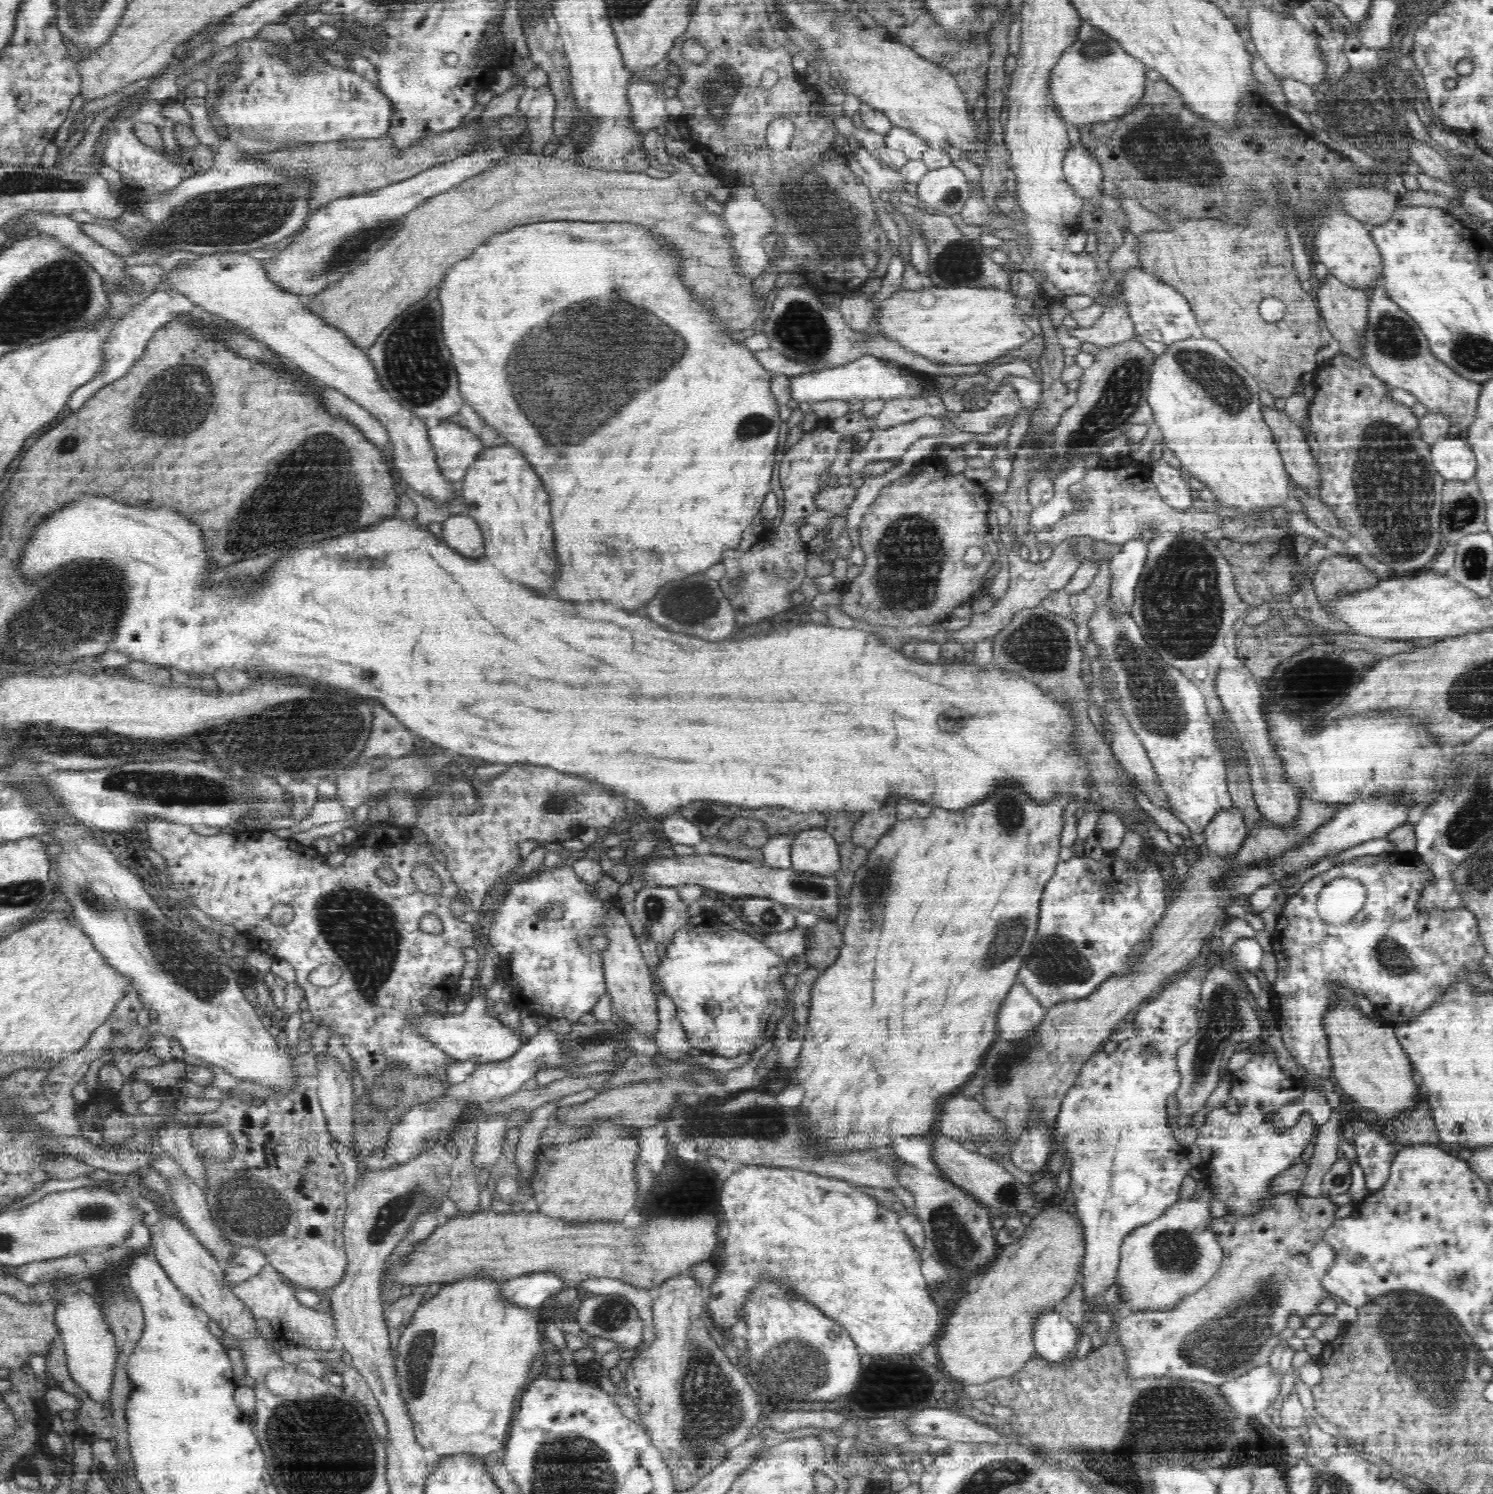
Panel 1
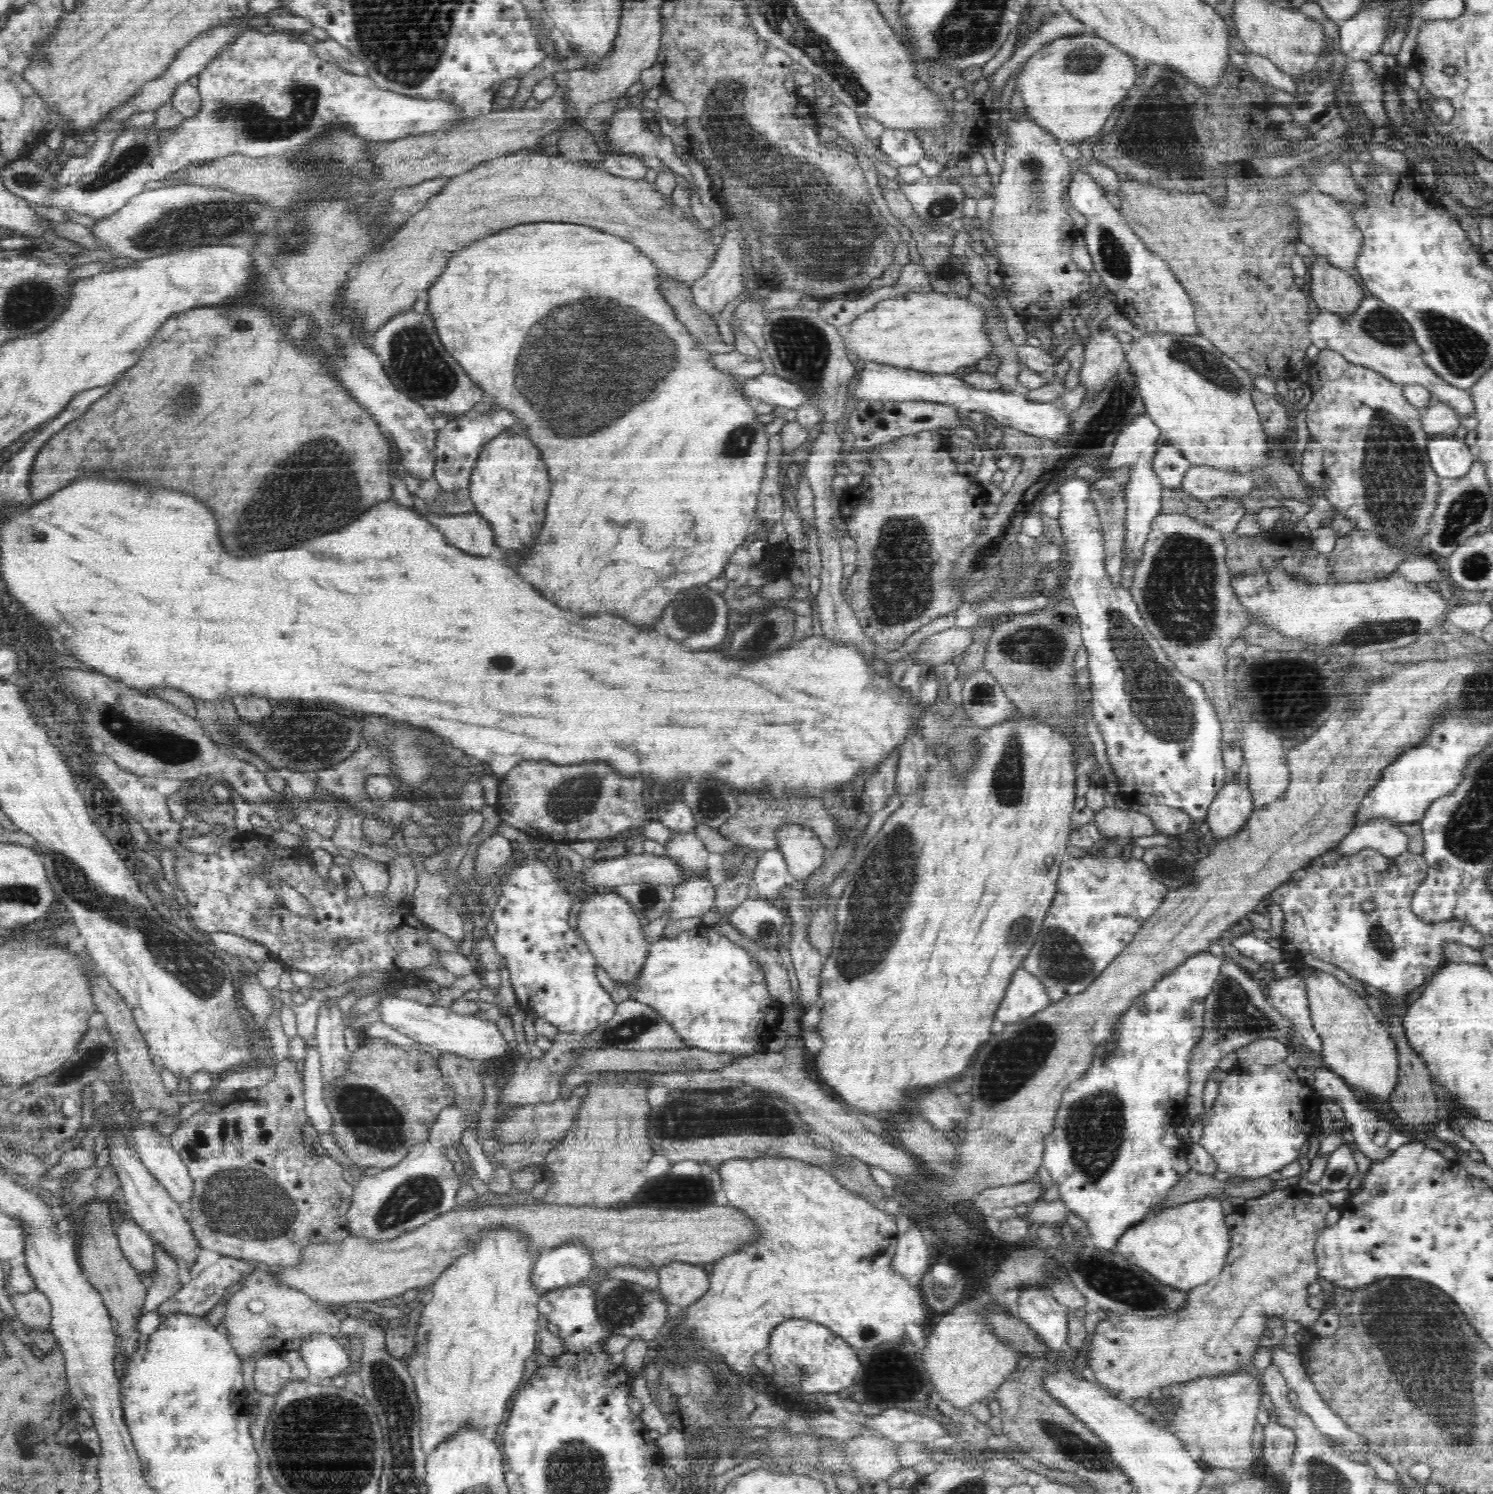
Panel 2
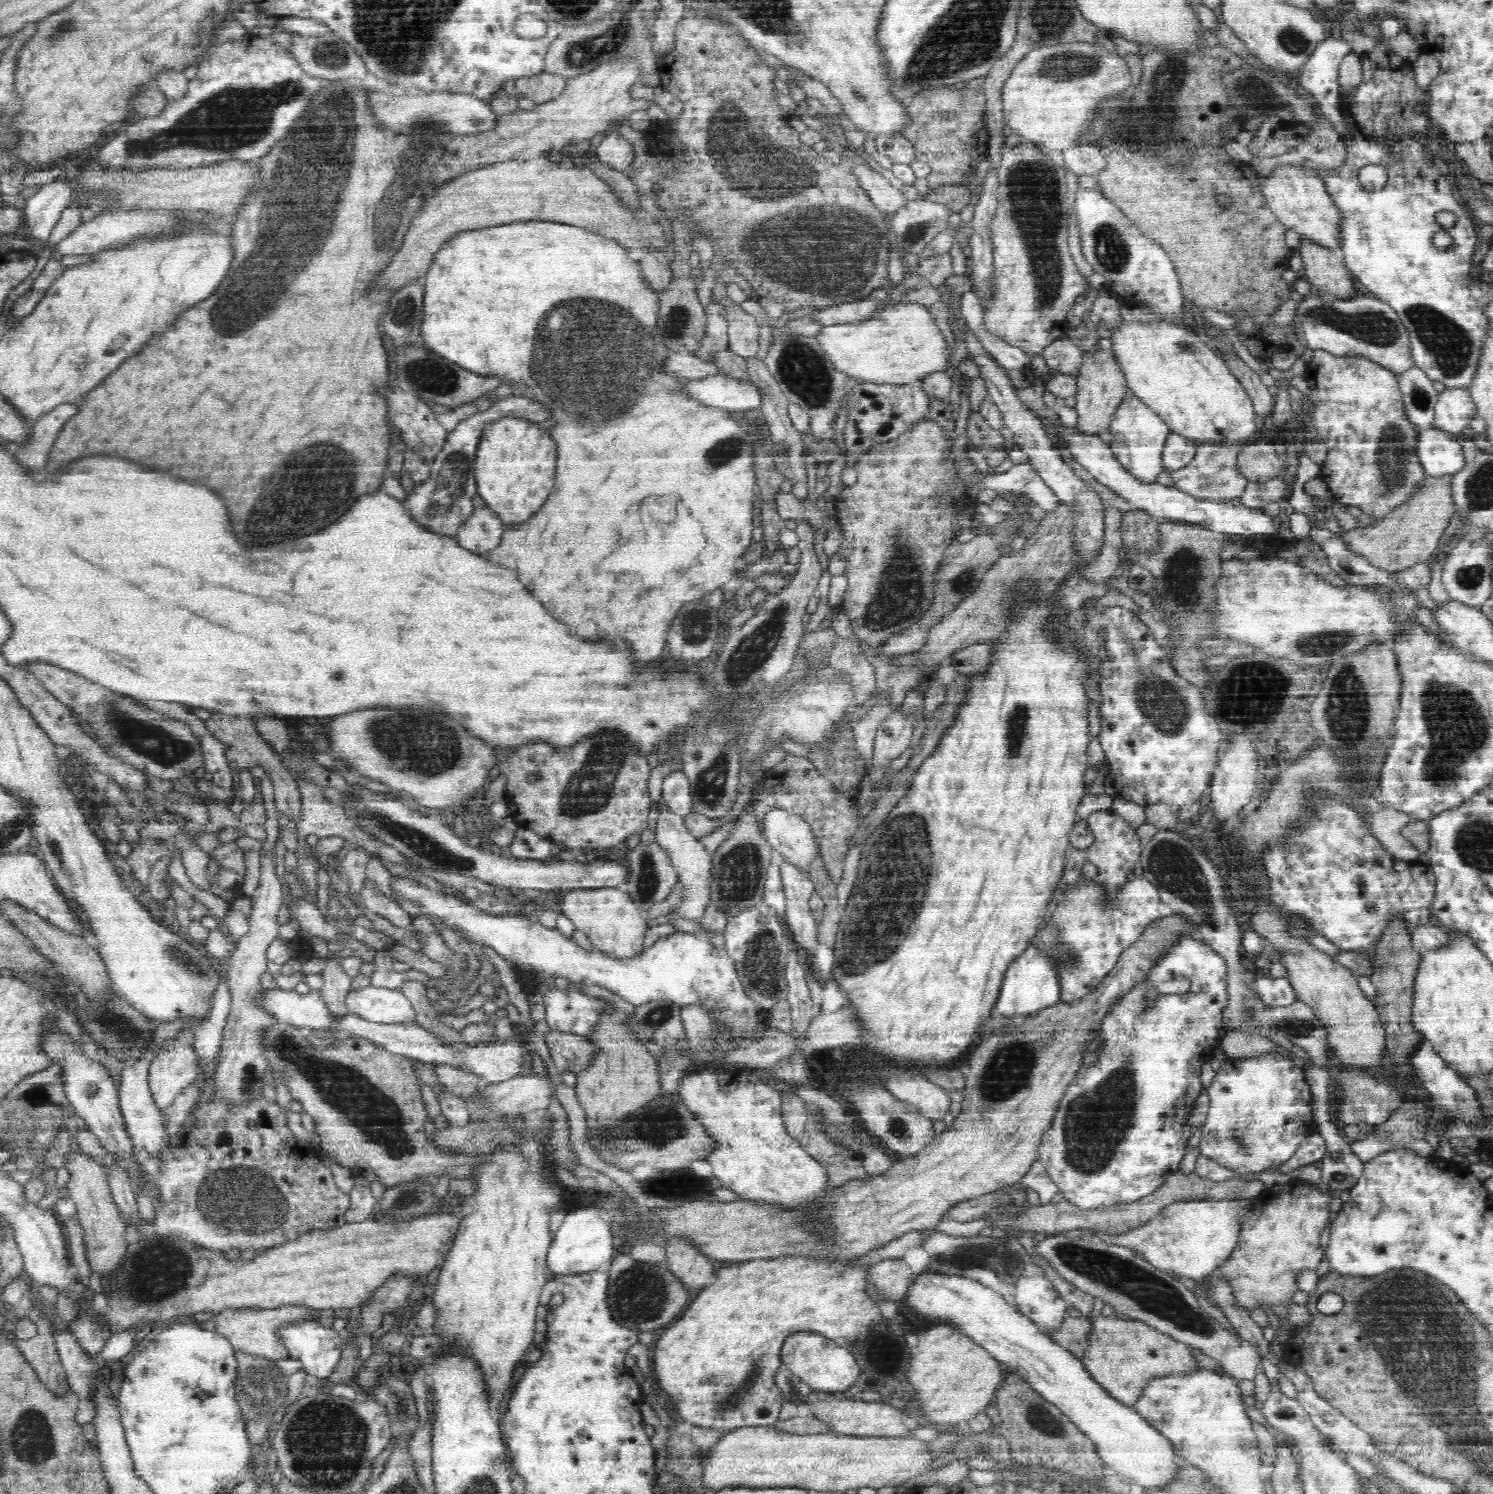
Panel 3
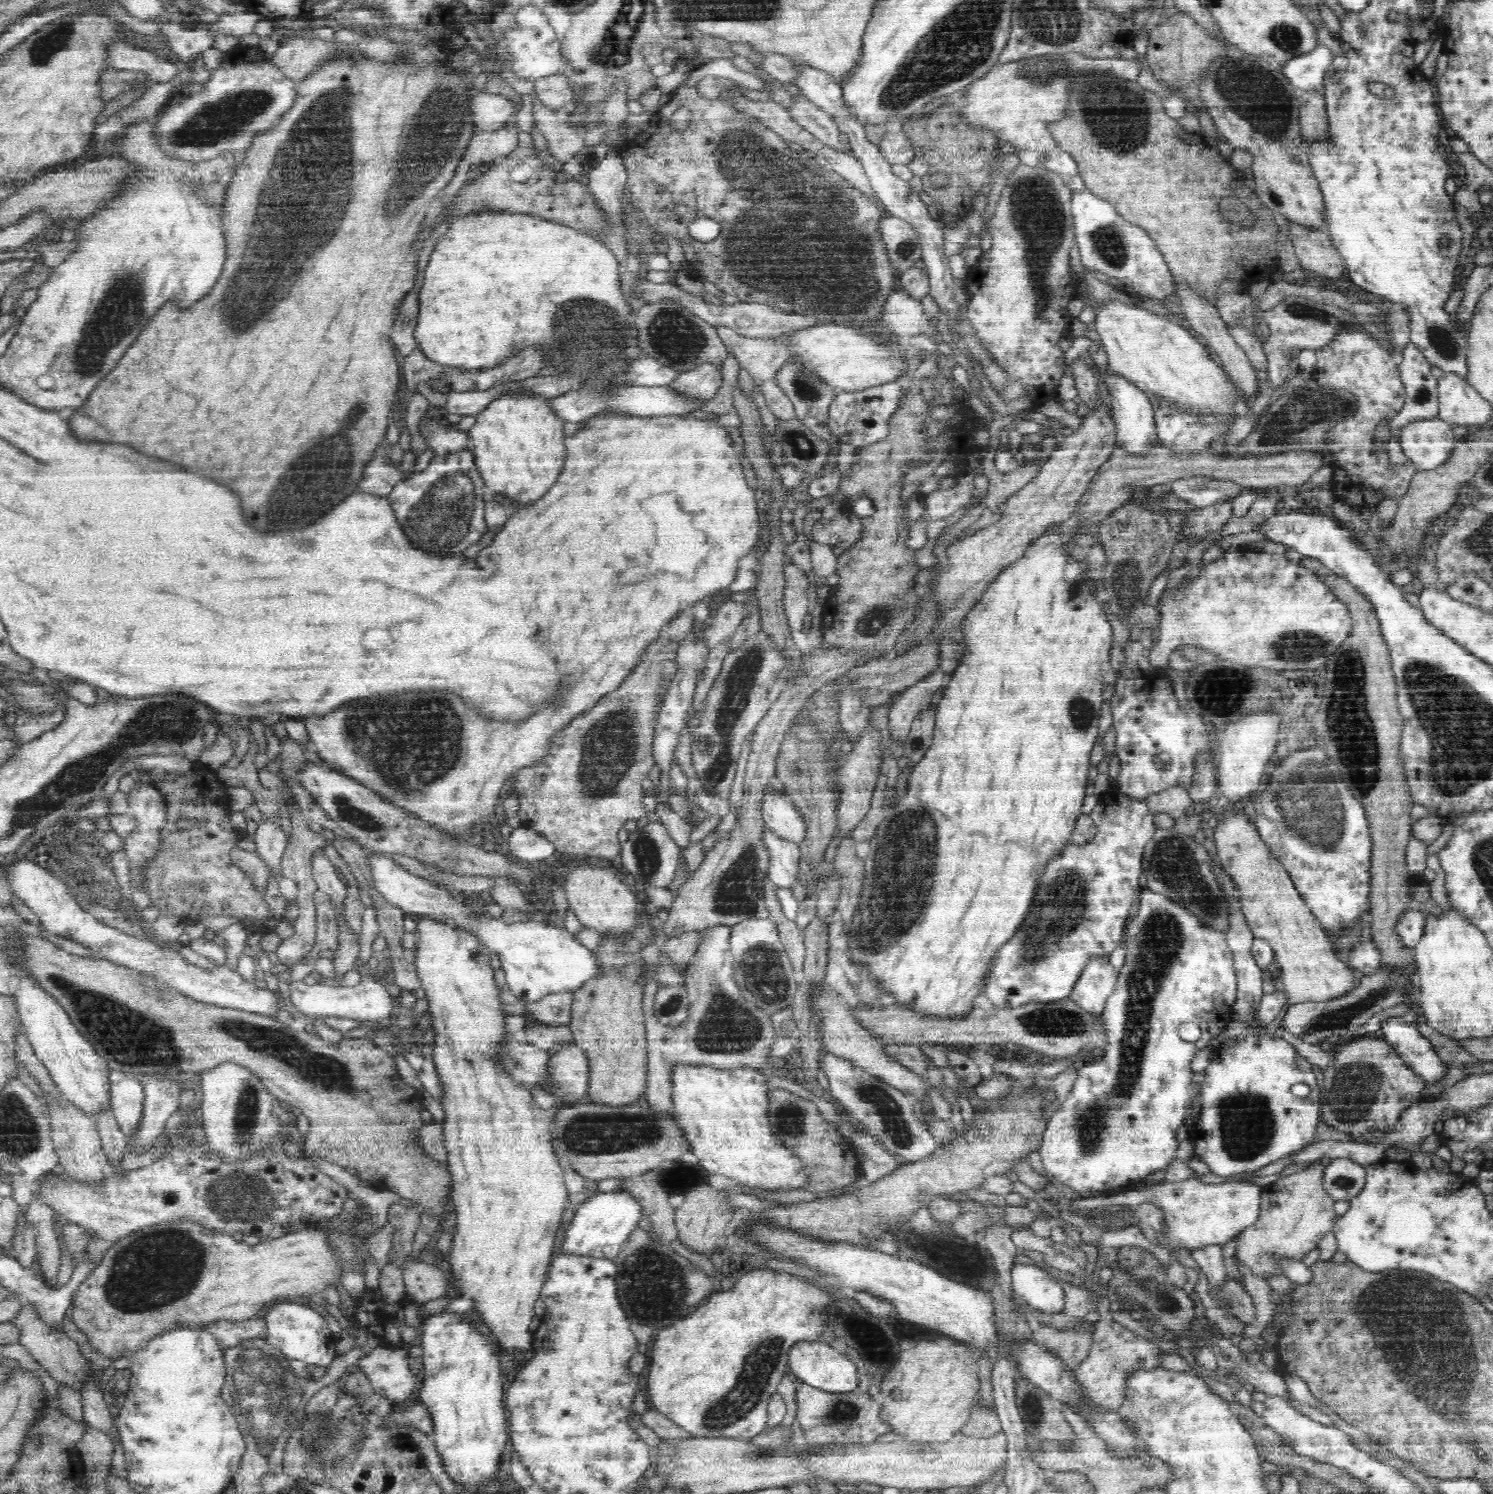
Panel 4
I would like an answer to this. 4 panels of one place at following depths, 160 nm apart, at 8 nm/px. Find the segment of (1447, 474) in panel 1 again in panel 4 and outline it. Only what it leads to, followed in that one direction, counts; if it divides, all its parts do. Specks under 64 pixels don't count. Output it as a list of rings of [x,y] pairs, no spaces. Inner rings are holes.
[[[1438,417],[1401,430],[1401,447],[1420,471],[1438,469],[1455,454],[1457,442],[1452,427]]]

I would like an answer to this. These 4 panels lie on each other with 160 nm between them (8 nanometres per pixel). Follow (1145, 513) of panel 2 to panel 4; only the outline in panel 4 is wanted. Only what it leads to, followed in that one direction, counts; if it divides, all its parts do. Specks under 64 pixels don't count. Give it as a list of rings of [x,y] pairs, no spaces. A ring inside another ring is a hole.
[[[1106,371],[1105,381],[1111,393],[1111,410],[1115,420],[1114,449],[1122,449],[1132,457],[1144,456],[1159,444],[1153,401],[1130,382]]]

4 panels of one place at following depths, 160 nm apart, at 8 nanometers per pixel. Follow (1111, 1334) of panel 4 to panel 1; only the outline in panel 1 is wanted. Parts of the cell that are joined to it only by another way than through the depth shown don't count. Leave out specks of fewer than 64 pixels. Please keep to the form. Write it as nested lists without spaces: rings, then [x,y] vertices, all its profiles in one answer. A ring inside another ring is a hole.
[[[1300,1191],[1274,1197],[1269,1209],[1258,1217],[1241,1220],[1227,1214],[1208,1222],[1208,1229],[1222,1247],[1223,1256],[1217,1274],[1206,1286],[1167,1313],[1126,1314],[1115,1318],[1115,1342],[1126,1348],[1131,1376],[1189,1378],[1221,1387],[1269,1362],[1274,1347],[1281,1341],[1280,1334],[1292,1316],[1305,1319],[1319,1312],[1318,1305],[1330,1294],[1316,1278],[1307,1254],[1336,1222],[1336,1210],[1340,1206],[1324,1195],[1311,1197]]]

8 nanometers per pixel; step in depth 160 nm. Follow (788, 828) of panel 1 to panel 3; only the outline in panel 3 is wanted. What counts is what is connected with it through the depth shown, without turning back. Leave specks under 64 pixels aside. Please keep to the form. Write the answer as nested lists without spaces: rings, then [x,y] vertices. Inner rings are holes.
[[[786,756],[780,764],[763,771],[764,774],[758,784],[758,790],[754,790],[754,794],[750,796],[750,800],[744,805],[743,810],[736,814],[732,820],[720,824],[712,834],[702,837],[701,843],[710,854],[714,854],[723,842],[729,840],[737,824],[746,815],[752,817],[752,821],[758,825],[758,833],[764,835],[764,821],[771,810],[796,814],[810,825],[818,845],[819,862],[828,870],[832,880],[836,883],[840,881],[843,866],[842,854],[846,852],[850,838],[859,828],[857,805],[839,796],[832,789],[830,781],[824,778],[806,758]]]

